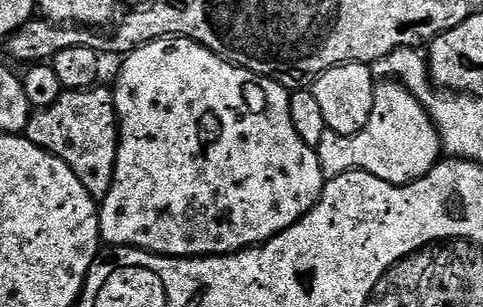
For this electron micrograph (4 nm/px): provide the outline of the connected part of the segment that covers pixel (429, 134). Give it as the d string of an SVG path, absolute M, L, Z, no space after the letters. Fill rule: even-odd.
M392 79L375 84L372 113L360 133L344 135L328 129L316 150L325 178L358 170L372 173L389 184L408 184L426 176L443 154L442 138L434 120L405 86Z

